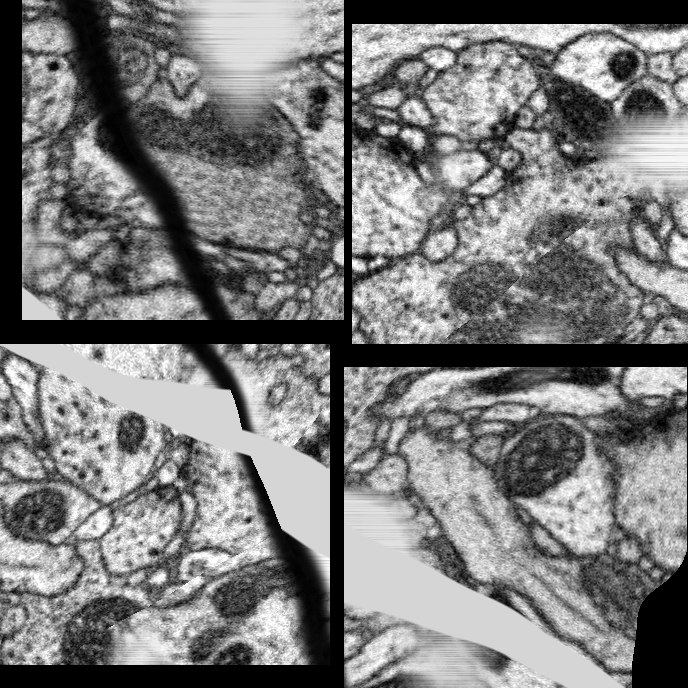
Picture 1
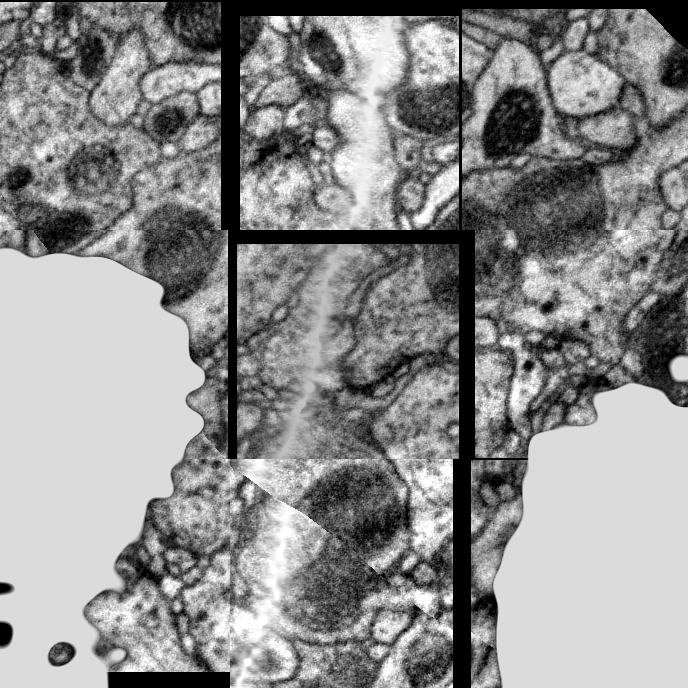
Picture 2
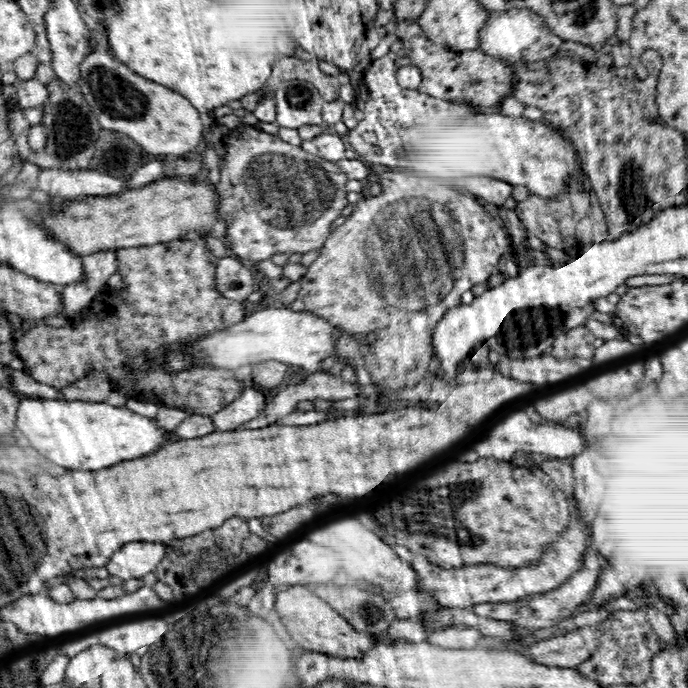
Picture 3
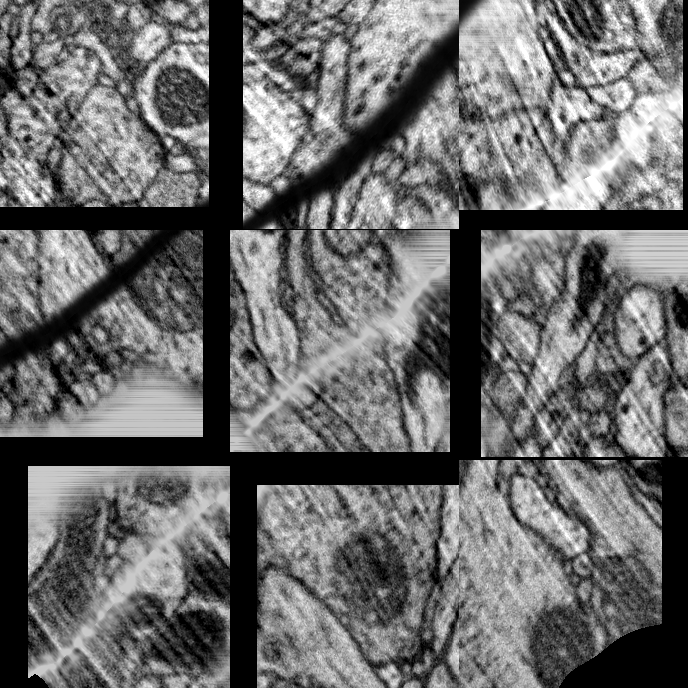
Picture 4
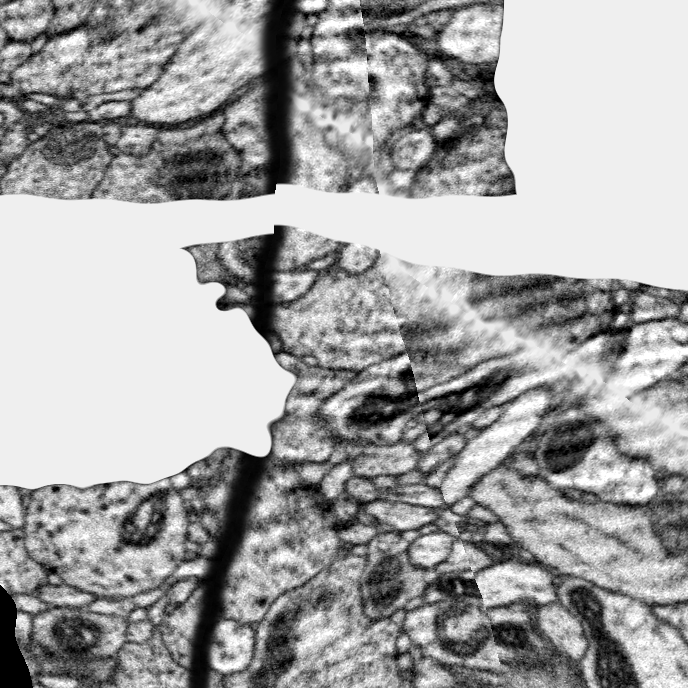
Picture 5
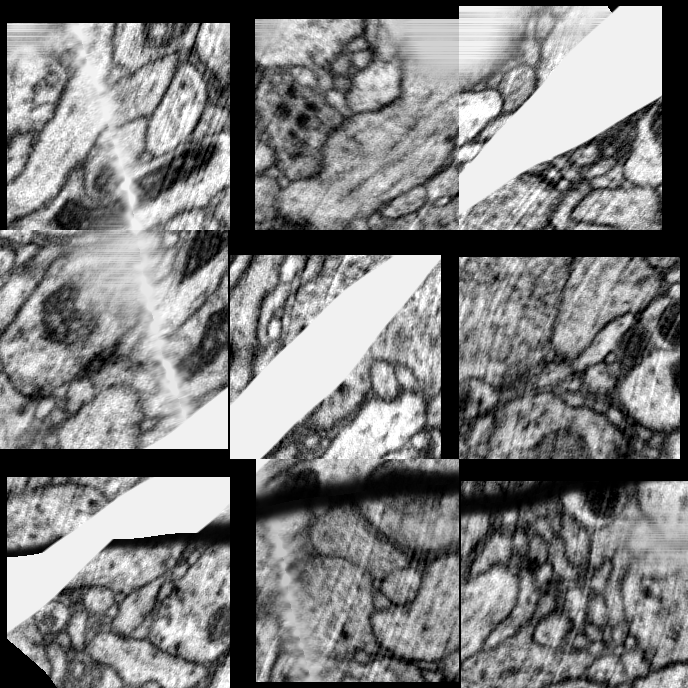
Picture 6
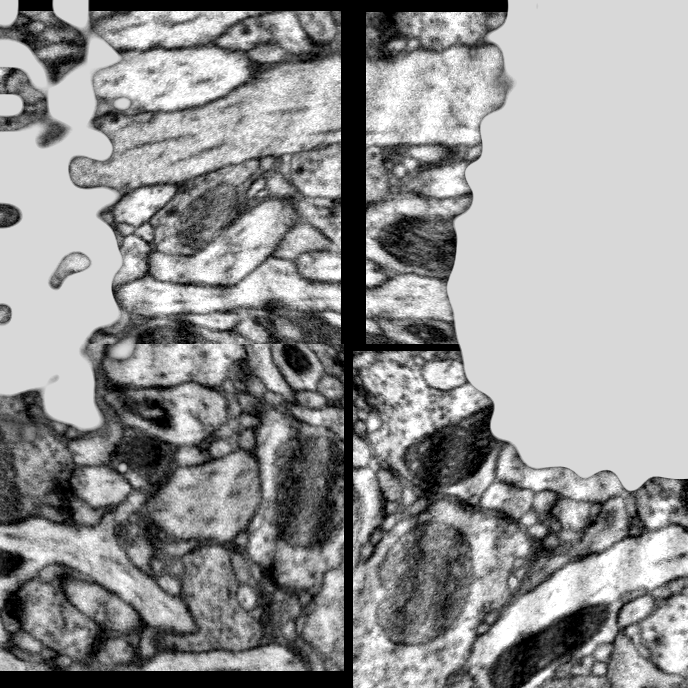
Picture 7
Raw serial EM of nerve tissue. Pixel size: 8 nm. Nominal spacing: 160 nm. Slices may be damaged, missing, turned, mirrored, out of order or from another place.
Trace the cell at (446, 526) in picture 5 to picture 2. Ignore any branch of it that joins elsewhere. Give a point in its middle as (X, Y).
(284, 92)

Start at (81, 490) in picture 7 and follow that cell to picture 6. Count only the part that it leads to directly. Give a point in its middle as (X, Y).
(606, 340)

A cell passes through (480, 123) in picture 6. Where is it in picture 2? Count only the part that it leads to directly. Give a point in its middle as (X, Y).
(581, 85)

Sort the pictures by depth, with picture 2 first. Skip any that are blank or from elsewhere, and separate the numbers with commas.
2, 1, 5, 4, 6, 3, 7

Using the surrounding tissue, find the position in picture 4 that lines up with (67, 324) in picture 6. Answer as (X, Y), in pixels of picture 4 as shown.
(505, 81)

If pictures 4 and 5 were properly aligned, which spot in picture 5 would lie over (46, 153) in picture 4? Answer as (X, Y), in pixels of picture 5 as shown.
(34, 142)

